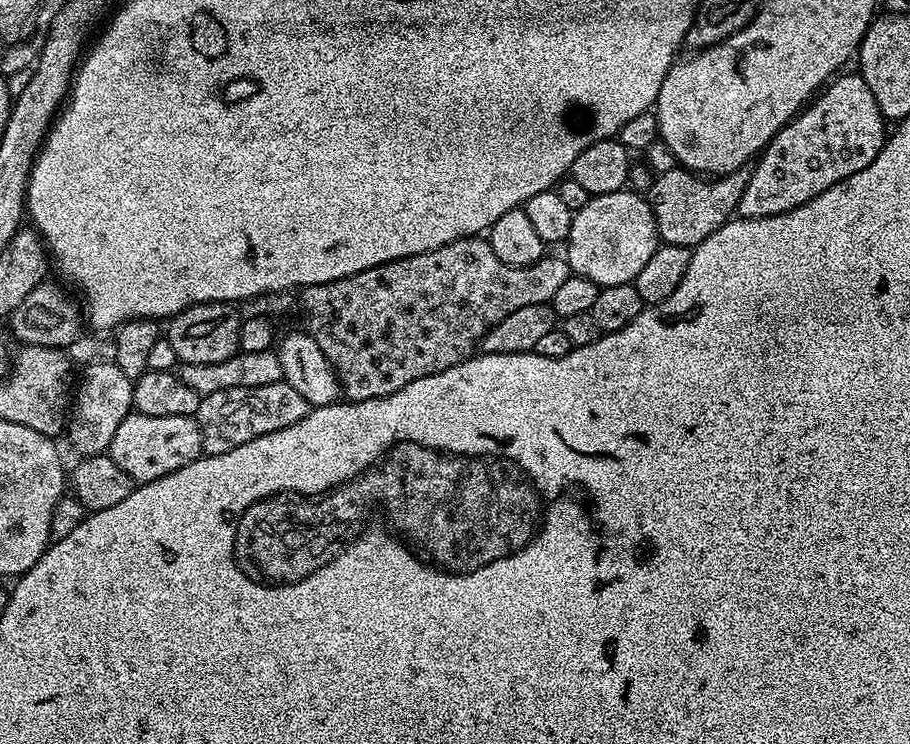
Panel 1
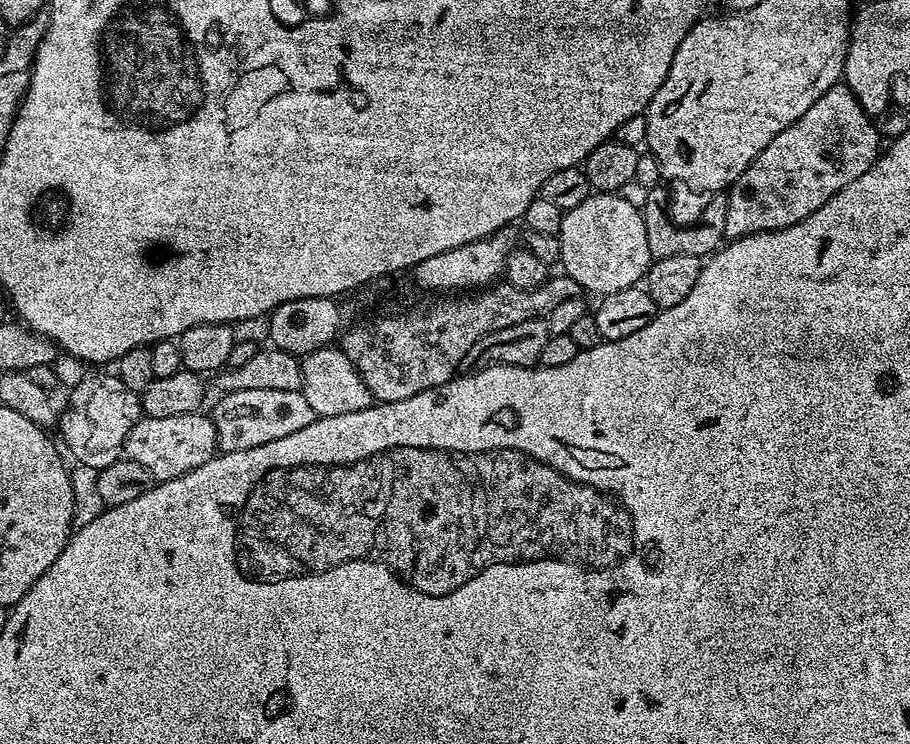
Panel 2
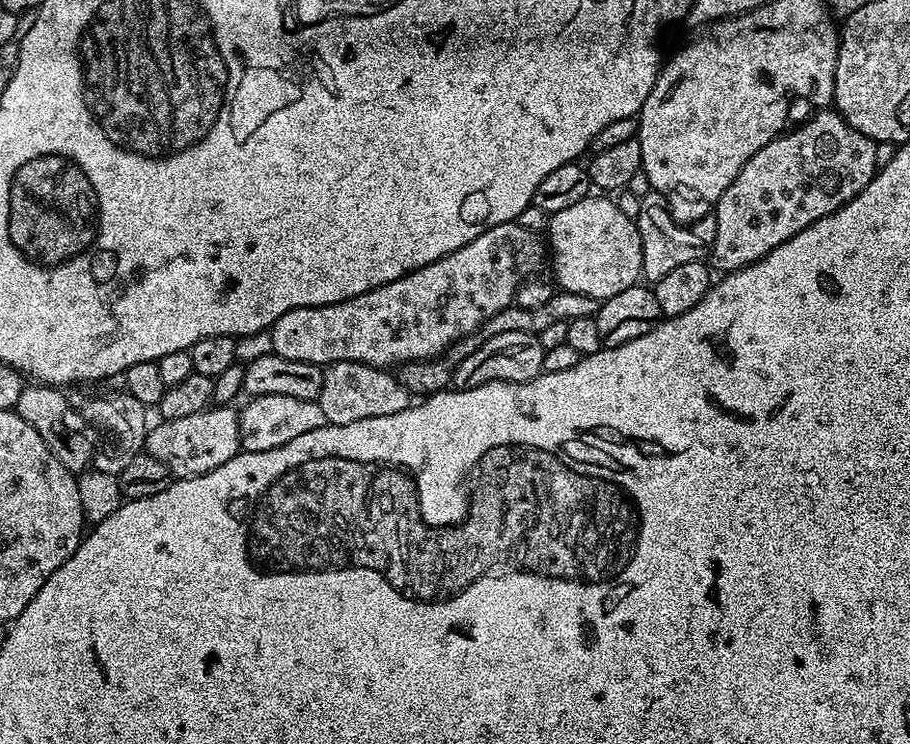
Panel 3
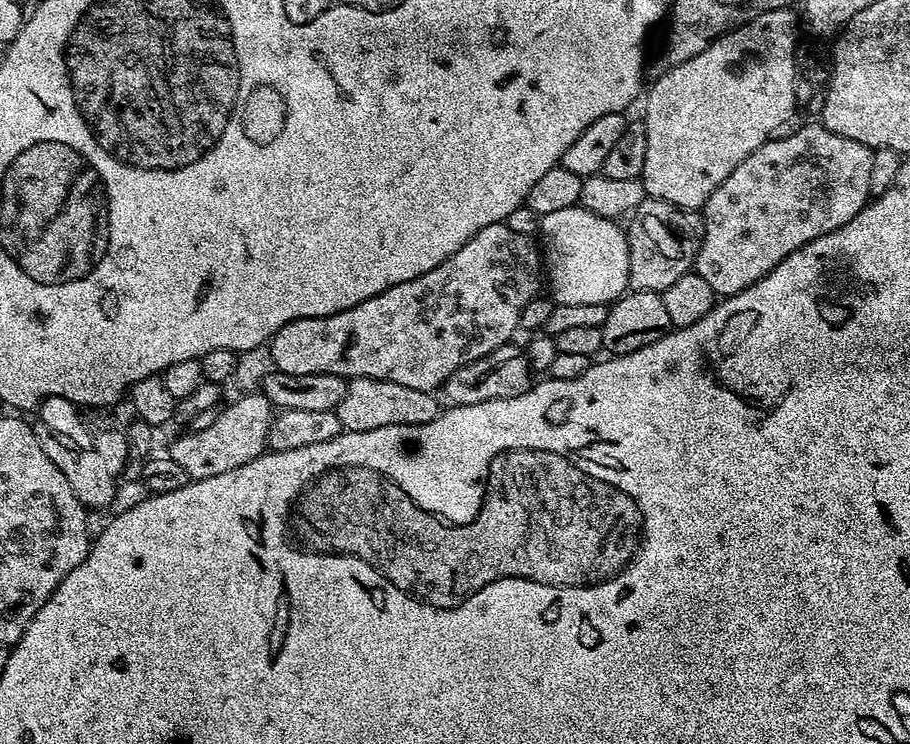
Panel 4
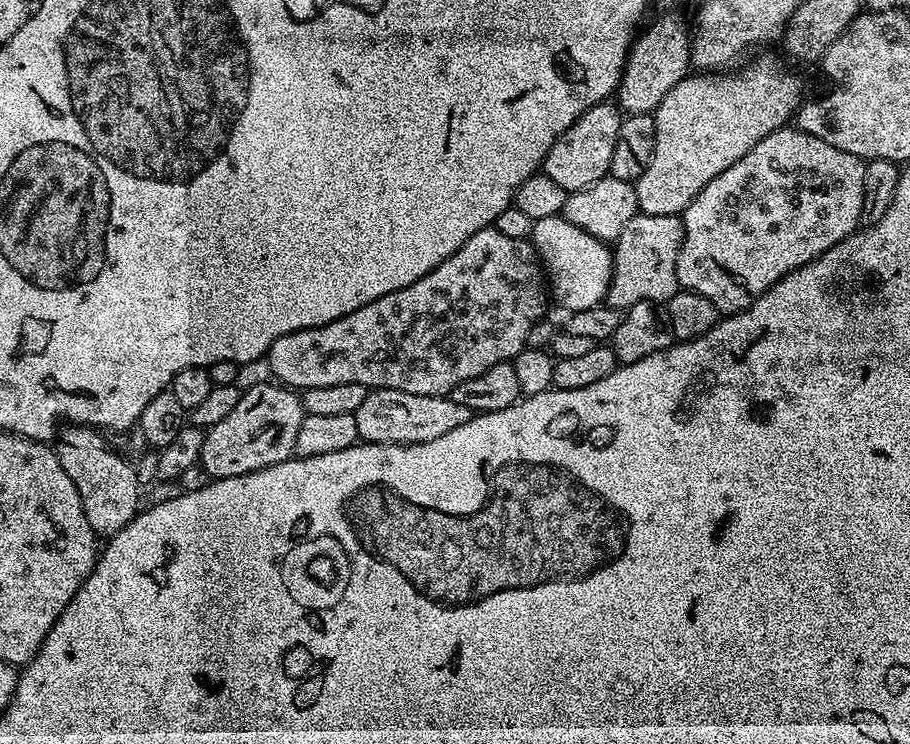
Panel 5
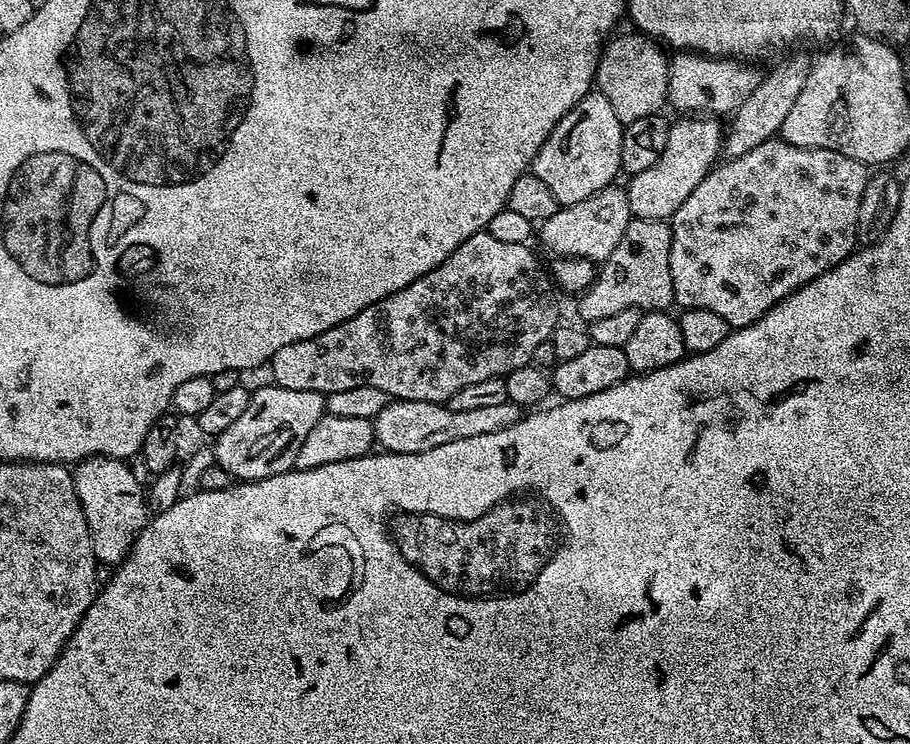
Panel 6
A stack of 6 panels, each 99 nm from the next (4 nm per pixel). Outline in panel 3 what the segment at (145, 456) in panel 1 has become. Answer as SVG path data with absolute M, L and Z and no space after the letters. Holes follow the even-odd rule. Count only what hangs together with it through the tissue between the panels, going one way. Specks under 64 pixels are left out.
M212 406L187 418L160 420L148 429L144 440L147 455L158 458L162 466L172 472L173 477L201 476L222 462L230 462L242 449L240 447L240 418L232 406Z

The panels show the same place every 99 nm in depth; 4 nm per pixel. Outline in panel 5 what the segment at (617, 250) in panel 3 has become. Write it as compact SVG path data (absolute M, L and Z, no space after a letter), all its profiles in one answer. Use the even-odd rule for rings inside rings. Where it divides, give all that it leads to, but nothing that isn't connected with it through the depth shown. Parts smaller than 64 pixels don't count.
M563 214L535 221L530 239L555 303L557 300L562 307L568 308L569 313L605 303L612 281L613 254L613 249L605 241L594 238L594 234L586 234L586 230L571 224Z

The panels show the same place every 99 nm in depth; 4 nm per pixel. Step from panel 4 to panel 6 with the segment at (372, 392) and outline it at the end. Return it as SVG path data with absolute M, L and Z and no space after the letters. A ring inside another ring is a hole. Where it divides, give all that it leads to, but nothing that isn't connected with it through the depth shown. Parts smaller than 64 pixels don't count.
M393 400L372 420L372 429L376 435L375 443L383 451L398 454L418 454L426 450L434 450L434 446L446 446L446 442L458 442L458 438L478 438L478 434L494 434L494 430L506 430L506 426L514 426L522 415L522 409L511 402L502 406L485 406L475 410L450 410L447 403L418 402L417 400Z

